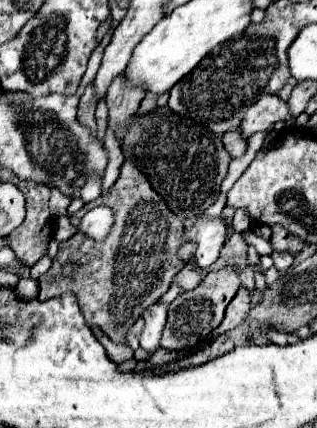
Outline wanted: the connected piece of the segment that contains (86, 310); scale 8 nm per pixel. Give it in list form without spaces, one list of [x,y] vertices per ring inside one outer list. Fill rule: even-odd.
[[[130,160],[122,164],[120,178],[108,194],[102,194],[102,198],[70,216],[72,226],[76,226],[78,220],[94,206],[110,206],[114,210],[116,222],[110,236],[104,244],[90,240],[82,232],[64,240],[52,260],[52,268],[38,278],[38,300],[46,302],[54,296],[72,292],[78,298],[80,312],[88,324],[98,324],[112,342],[126,344],[126,334],[142,316],[144,308],[156,304],[168,292],[172,278],[184,268],[184,262],[178,258],[178,248],[186,242],[184,224],[168,210],[164,200],[148,184],[146,176],[138,172],[136,164]],[[64,262],[80,262],[82,268],[70,278],[62,278],[60,268]]]

